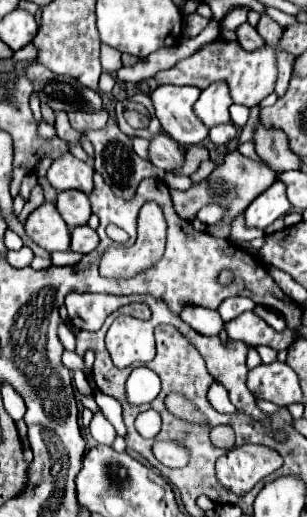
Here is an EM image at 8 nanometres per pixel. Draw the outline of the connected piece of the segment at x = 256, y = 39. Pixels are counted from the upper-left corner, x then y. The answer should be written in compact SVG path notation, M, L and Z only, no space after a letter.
M245 22L245 24L241 24L237 30L235 30L235 34L237 34L237 42L245 48L245 50L255 50L255 48L261 48L263 44L265 44L265 40L259 36L259 32L249 24L249 22Z

